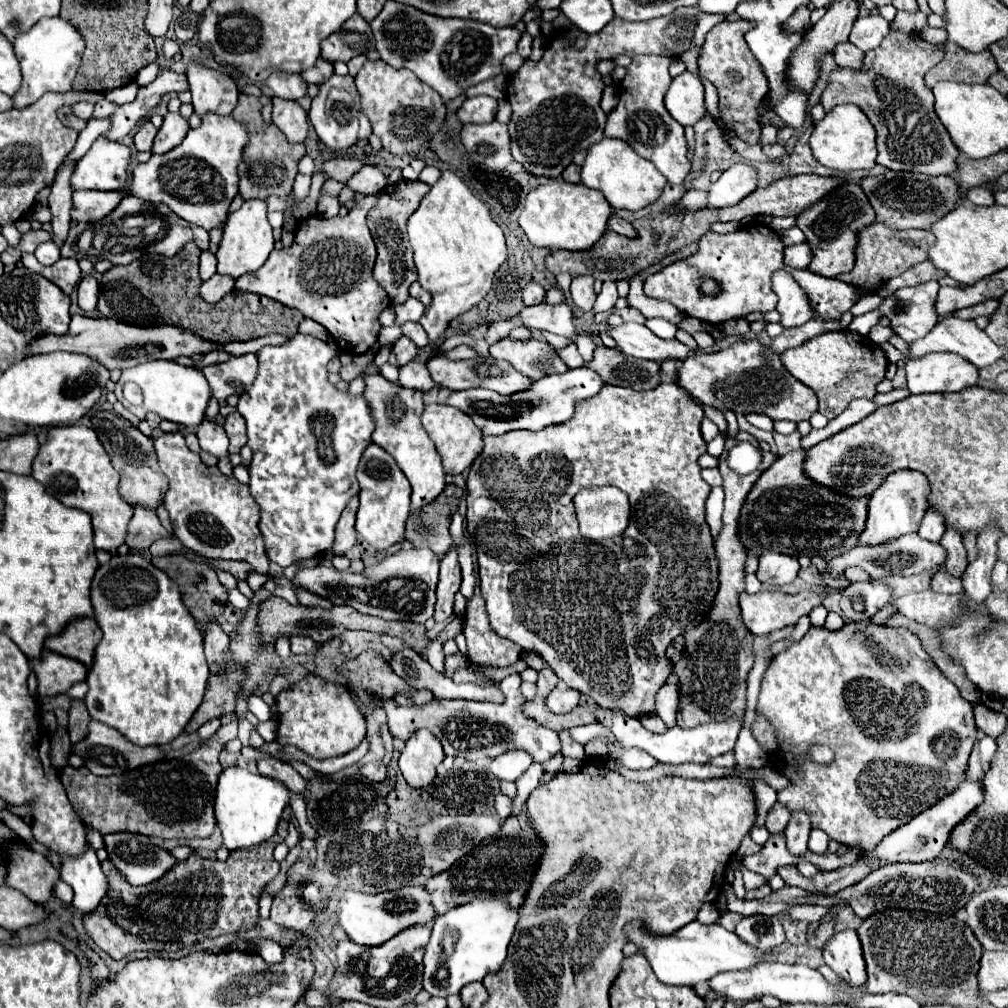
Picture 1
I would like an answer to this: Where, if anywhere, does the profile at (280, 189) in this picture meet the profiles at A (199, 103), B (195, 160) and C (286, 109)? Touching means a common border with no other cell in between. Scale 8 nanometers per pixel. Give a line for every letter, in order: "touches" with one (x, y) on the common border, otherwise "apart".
A: touches (236, 104)
B: touches (243, 149)
C: touches (284, 134)

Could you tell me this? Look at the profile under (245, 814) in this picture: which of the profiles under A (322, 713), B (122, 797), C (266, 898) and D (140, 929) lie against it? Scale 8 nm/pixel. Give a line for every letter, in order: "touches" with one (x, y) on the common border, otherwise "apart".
A: apart
B: touches (214, 798)
C: apart
D: touches (257, 843)

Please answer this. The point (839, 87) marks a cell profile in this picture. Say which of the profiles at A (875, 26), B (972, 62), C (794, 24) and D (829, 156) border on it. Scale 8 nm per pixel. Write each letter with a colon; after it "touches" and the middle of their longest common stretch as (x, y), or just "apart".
A: touches (880, 42)
B: touches (932, 67)
C: apart
D: touches (866, 117)

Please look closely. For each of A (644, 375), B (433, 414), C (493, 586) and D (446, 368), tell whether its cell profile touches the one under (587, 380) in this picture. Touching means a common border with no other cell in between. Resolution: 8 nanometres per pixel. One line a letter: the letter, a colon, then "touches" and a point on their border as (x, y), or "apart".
A: touches (596, 373)
B: touches (466, 415)
C: touches (550, 424)
D: touches (494, 390)

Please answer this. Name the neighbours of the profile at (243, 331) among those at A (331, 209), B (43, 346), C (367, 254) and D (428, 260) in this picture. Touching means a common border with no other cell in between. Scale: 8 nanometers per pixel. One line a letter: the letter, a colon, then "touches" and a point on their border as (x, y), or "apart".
A: apart
B: touches (162, 324)
C: touches (272, 299)
D: apart

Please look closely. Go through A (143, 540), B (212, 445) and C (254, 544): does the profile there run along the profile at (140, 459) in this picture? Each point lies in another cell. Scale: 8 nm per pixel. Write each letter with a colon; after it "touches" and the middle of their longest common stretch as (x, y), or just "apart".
A: touches (144, 507)
B: apart
C: touches (161, 470)

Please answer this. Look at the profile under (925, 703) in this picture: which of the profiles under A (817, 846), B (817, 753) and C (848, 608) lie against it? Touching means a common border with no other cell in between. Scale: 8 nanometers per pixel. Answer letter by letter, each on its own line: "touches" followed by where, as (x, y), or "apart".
A: touches (822, 831)
B: touches (819, 763)
C: touches (859, 621)

